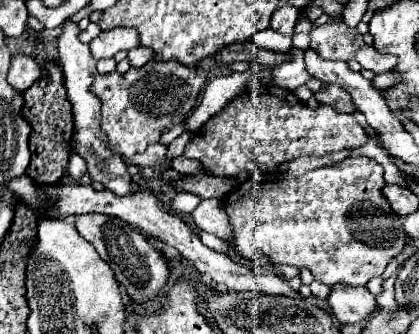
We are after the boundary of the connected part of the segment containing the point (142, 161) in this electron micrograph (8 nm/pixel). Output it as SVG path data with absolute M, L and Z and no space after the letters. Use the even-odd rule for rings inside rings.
M154 143L152 147L146 147L144 153L134 155L132 159L124 159L126 165L138 165L138 167L154 167L154 165L166 165L166 147L160 143Z

